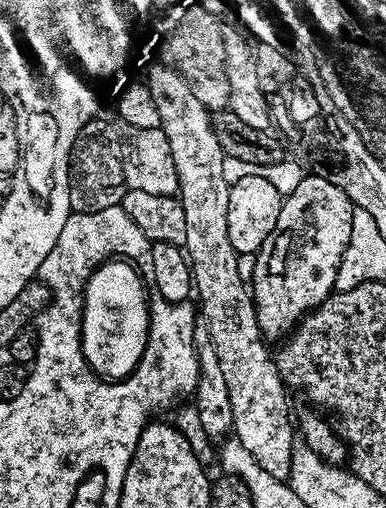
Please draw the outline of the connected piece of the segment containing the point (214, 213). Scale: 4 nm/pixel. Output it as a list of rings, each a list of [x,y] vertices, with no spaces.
[[[160,62],[154,63],[155,66],[149,72],[147,83],[151,90],[151,98],[155,98],[155,106],[159,109],[159,122],[161,123],[161,133],[167,138],[167,146],[171,146],[171,158],[175,162],[175,174],[177,175],[177,190],[179,199],[183,206],[183,218],[187,218],[187,238],[183,245],[183,252],[188,259],[189,269],[192,272],[192,283],[195,285],[195,296],[201,299],[201,312],[205,328],[211,334],[211,342],[215,346],[215,358],[219,358],[219,370],[223,370],[223,382],[227,382],[227,394],[231,400],[231,414],[233,415],[232,431],[235,433],[235,439],[241,443],[243,450],[247,450],[251,454],[251,458],[255,458],[255,462],[259,462],[259,466],[263,470],[267,470],[267,474],[271,474],[271,478],[277,478],[282,481],[288,481],[289,471],[291,470],[291,458],[295,447],[295,428],[289,425],[289,404],[285,401],[287,389],[281,380],[281,376],[277,373],[276,359],[271,355],[271,348],[263,339],[261,327],[257,325],[257,312],[253,307],[253,298],[250,289],[247,287],[247,280],[241,277],[241,268],[237,265],[239,253],[231,246],[231,238],[227,238],[227,206],[229,205],[229,190],[230,184],[227,178],[223,178],[223,162],[225,161],[225,151],[219,146],[219,138],[213,129],[213,121],[209,109],[203,106],[203,102],[199,102],[199,98],[195,98],[193,87],[185,81],[185,77],[179,75],[174,68],[170,68],[168,64]]]

